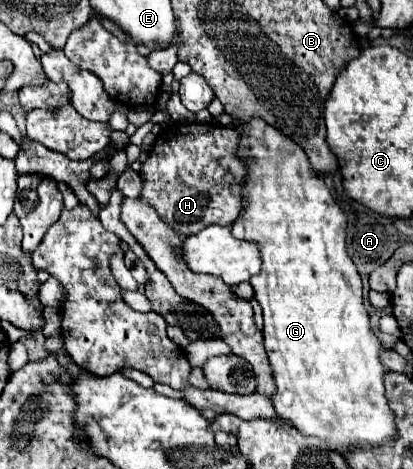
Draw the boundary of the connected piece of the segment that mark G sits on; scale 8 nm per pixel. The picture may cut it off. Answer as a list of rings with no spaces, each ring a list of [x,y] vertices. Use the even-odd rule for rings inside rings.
[[[259,117],[233,127],[241,135],[237,157],[245,161],[247,175],[241,189],[243,207],[231,225],[231,235],[257,243],[263,259],[261,273],[249,283],[263,307],[265,349],[277,385],[277,393],[271,397],[273,405],[301,433],[325,439],[335,451],[353,443],[381,445],[395,437],[397,431],[385,399],[385,367],[379,361],[381,341],[369,327],[369,313],[361,297],[361,277],[345,249],[347,215],[333,201],[323,177],[315,173],[305,151],[295,141]]]

